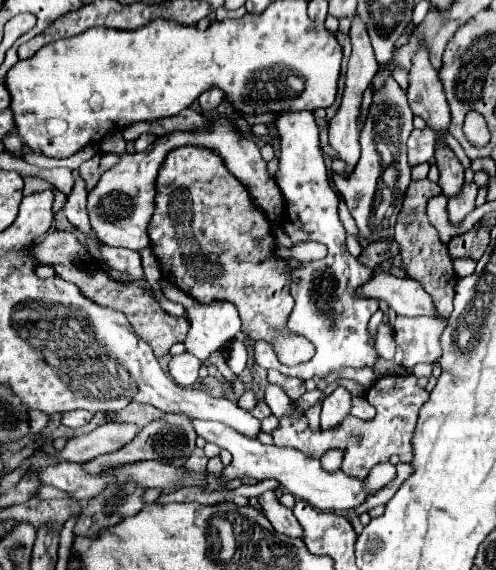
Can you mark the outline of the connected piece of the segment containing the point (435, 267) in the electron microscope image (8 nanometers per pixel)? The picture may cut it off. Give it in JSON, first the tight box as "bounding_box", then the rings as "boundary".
{"bounding_box":[395,179,455,317],"boundary":[[[421,179],[421,181],[411,181],[411,185],[407,187],[405,199],[403,199],[403,207],[401,213],[397,217],[397,225],[395,225],[395,241],[401,245],[401,259],[403,259],[403,269],[415,277],[415,281],[419,281],[423,285],[423,289],[433,297],[433,303],[437,307],[437,311],[441,311],[441,315],[449,317],[453,311],[453,295],[455,295],[455,273],[451,267],[451,257],[447,247],[437,239],[437,229],[433,225],[429,225],[425,207],[427,201],[435,195],[441,195],[441,187],[437,183],[431,183],[429,179]]]}

